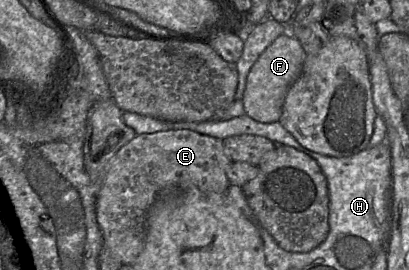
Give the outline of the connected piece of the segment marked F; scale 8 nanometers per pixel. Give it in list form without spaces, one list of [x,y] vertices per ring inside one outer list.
[[[285,26],[285,32],[265,49],[247,76],[243,95],[245,115],[260,123],[279,122],[287,92],[300,77],[306,58],[302,45]]]

